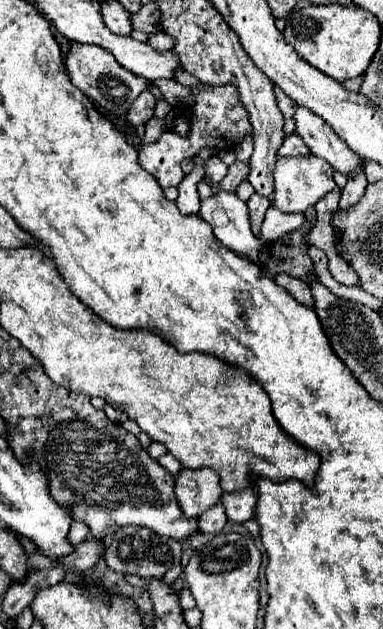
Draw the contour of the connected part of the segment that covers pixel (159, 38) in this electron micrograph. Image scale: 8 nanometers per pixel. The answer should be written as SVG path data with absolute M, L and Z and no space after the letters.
M157 31L157 33L149 35L149 41L147 41L147 43L149 43L149 45L153 45L155 49L167 51L167 49L171 49L171 45L173 45L173 39L171 39L167 33L163 33L163 31Z

